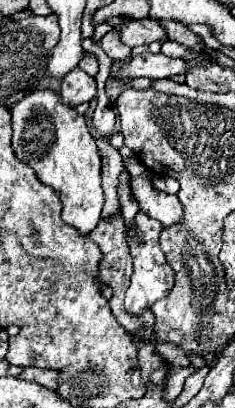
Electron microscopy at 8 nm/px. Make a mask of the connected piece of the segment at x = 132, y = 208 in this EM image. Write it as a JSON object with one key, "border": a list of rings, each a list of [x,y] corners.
{"border":[[[125,170],[120,175],[120,186],[118,189],[119,200],[122,206],[122,217],[124,219],[125,225],[128,229],[135,227],[134,218],[136,214],[140,211],[139,205],[131,197],[131,190],[129,187],[130,175],[127,170]]]}

